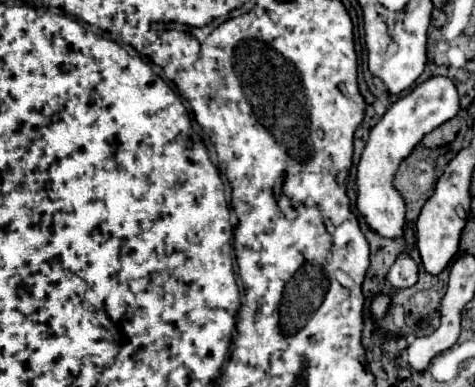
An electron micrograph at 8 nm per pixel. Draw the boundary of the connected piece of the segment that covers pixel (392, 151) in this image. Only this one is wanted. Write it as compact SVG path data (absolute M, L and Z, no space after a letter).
M431 76L417 84L407 96L391 104L387 114L373 126L367 146L357 166L357 208L367 224L387 238L399 238L405 226L405 202L393 188L393 176L403 158L421 142L425 134L451 120L459 112L459 94L455 84L445 76Z

